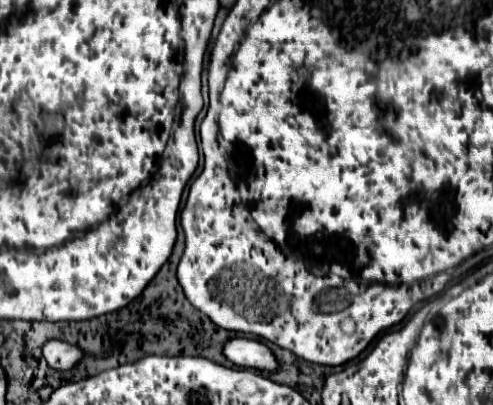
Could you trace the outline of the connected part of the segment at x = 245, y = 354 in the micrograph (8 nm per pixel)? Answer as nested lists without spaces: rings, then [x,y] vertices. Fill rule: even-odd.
[[[230,339],[224,345],[224,355],[238,367],[252,367],[262,371],[278,371],[280,363],[274,353],[256,339]]]

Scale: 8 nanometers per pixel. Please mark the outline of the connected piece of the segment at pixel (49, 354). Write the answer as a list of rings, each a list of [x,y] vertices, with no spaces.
[[[46,341],[44,345],[44,359],[48,365],[56,371],[68,371],[80,363],[84,357],[84,351],[72,343],[66,341]]]

